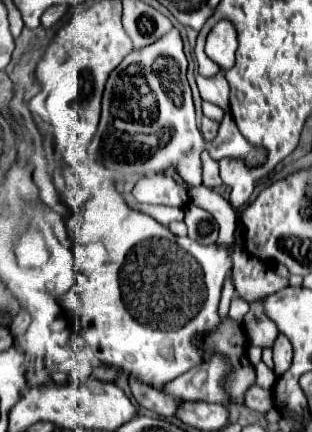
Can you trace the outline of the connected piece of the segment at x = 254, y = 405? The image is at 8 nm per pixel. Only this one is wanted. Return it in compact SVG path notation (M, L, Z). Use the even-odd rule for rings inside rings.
M256 383L244 393L244 405L252 411L258 411L258 413L266 413L268 409L272 409L272 397L270 397L270 391L258 387Z

